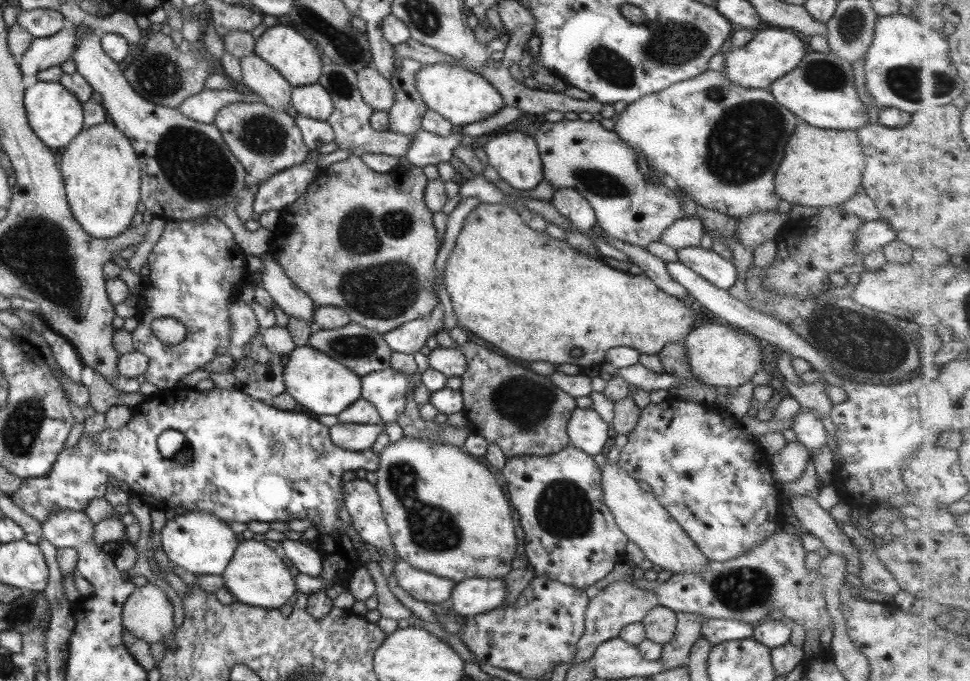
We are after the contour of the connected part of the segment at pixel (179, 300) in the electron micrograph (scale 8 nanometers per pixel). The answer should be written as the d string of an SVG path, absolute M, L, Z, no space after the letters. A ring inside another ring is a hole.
M213 216L197 218L195 221L165 220L164 230L147 255L146 267L149 269L150 286L142 288L137 295L137 325L130 333L133 348L145 355L147 368L143 374L145 381L157 389L167 390L176 387L185 375L199 370L215 358L215 348L223 350L229 345L229 330L233 327L229 321L227 306L238 298L242 285L247 280L245 254L234 242L232 233L223 222ZM155 318L175 318L185 327L185 336L179 344L165 344L151 334L150 324Z

